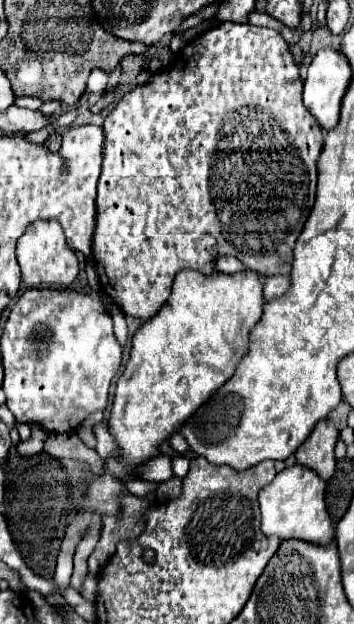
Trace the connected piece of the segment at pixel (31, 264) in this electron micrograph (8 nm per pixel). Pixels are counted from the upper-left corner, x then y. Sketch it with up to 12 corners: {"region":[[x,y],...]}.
{"region":[[57,222],[17,242],[23,282],[69,286],[79,262]]}

